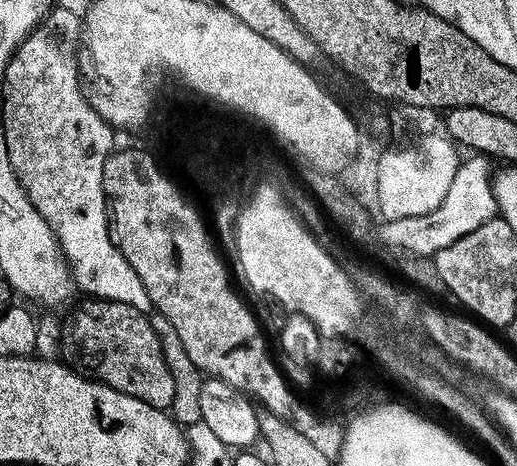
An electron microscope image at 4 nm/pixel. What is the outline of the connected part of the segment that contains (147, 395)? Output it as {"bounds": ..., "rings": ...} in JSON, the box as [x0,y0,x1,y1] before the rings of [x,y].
{"bounds":[62,297,174,408],"rings":[[[94,297],[84,300],[63,327],[62,358],[67,366],[121,393],[129,393],[129,397],[137,397],[154,407],[170,408],[174,395],[173,375],[148,316],[121,301]]]}

